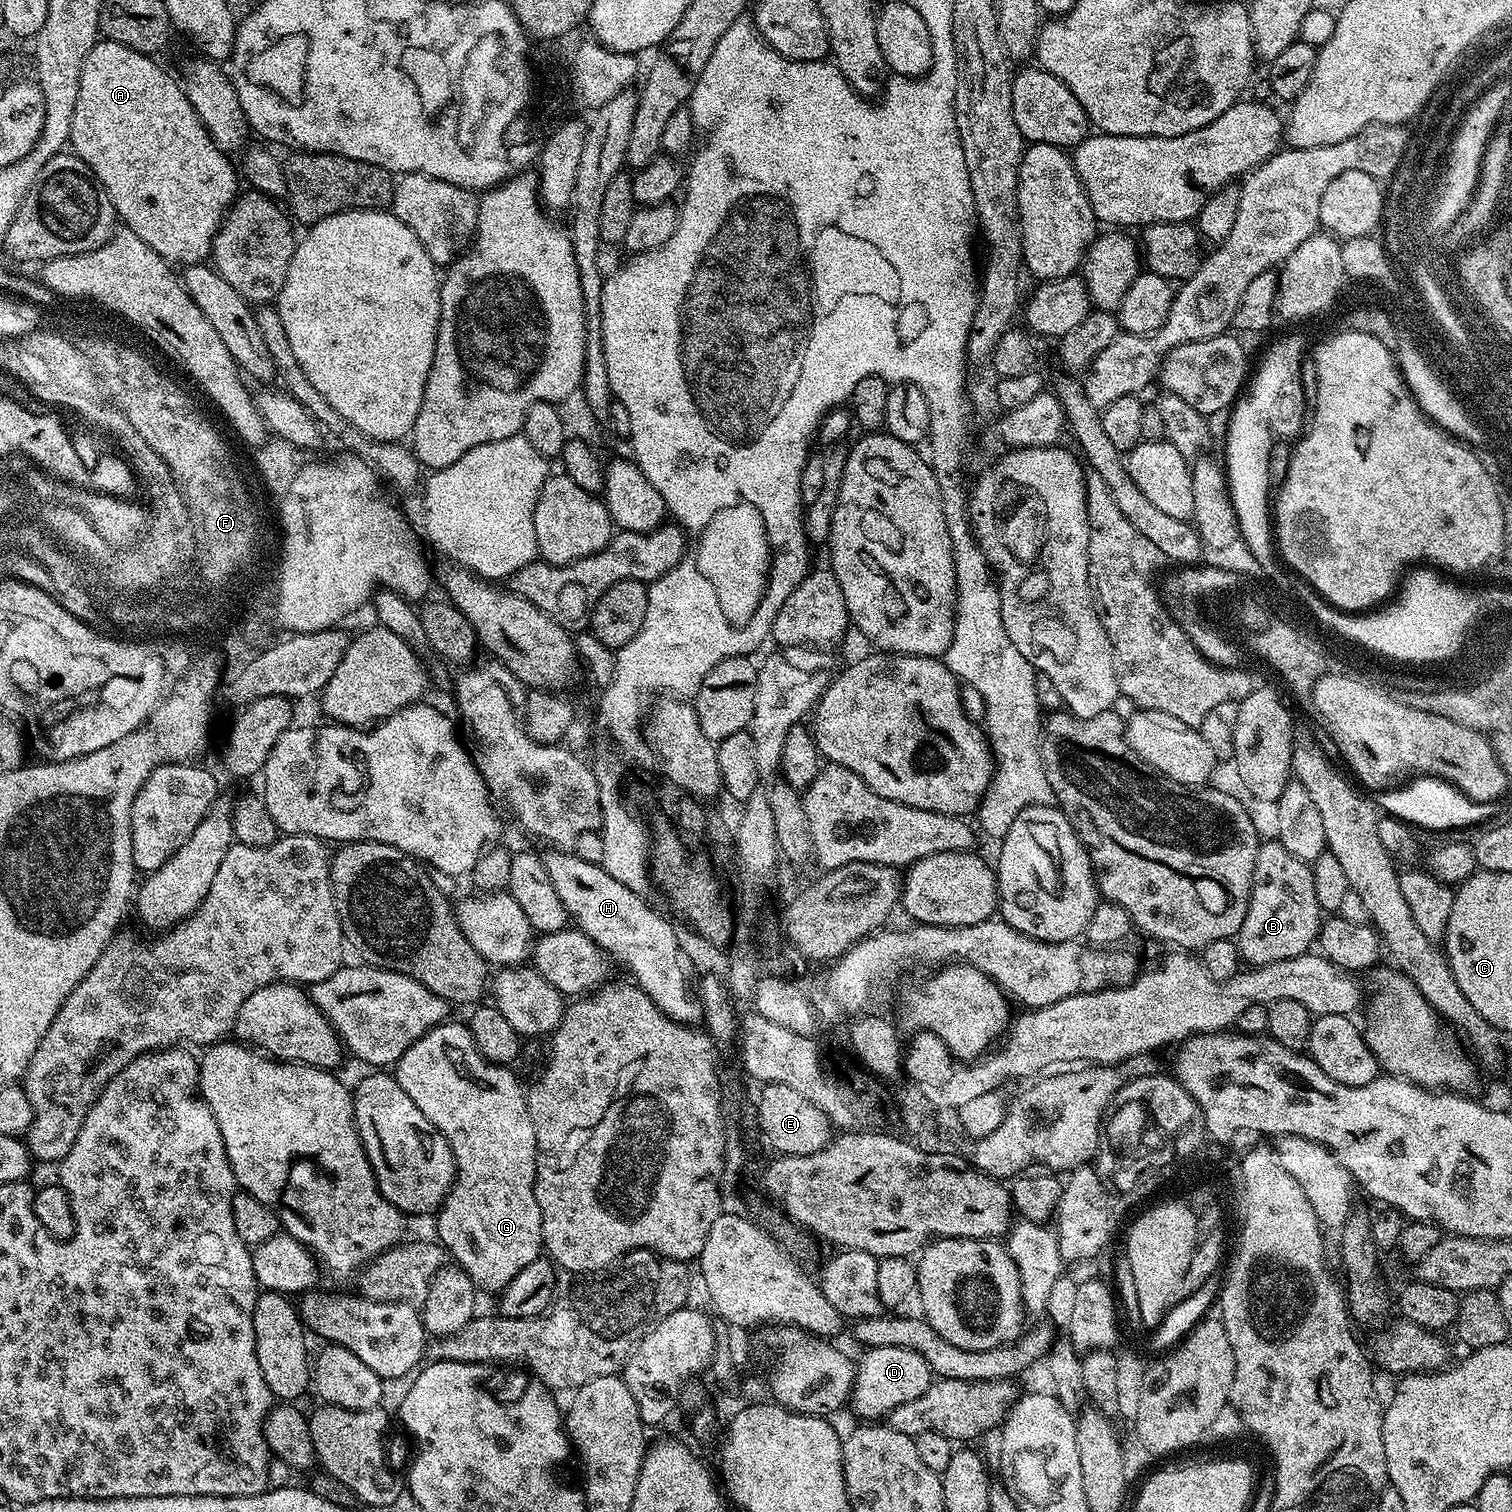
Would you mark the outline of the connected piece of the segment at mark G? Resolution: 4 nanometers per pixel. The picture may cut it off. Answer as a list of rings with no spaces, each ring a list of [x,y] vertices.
[[[452,1023],[439,1024],[436,1028],[431,1028],[422,1038],[418,1038],[418,1042],[414,1042],[414,1046],[410,1046],[410,1050],[406,1050],[406,1054],[402,1054],[402,1058],[396,1061],[394,1075],[398,1086],[402,1086],[402,1090],[406,1090],[406,1094],[410,1094],[410,1102],[414,1102],[414,1106],[418,1106],[418,1110],[422,1110],[422,1114],[426,1114],[428,1121],[444,1135],[452,1151],[452,1157],[456,1160],[456,1179],[453,1180],[452,1189],[448,1191],[448,1196],[444,1199],[444,1203],[440,1205],[438,1215],[435,1217],[435,1219],[437,1218],[436,1232],[440,1235],[437,1236],[439,1243],[444,1245],[449,1257],[455,1261],[460,1271],[465,1272],[470,1277],[477,1289],[484,1291],[485,1288],[488,1292],[499,1294],[512,1281],[514,1274],[518,1274],[518,1270],[530,1266],[530,1262],[541,1259],[544,1247],[542,1214],[538,1210],[538,1202],[536,1201],[534,1122],[530,1122],[530,1110],[528,1109],[525,1085],[520,1085],[519,1078],[512,1073],[513,1069],[503,1064],[492,1064],[481,1054],[474,1042],[474,1038],[470,1034],[467,1023]]]

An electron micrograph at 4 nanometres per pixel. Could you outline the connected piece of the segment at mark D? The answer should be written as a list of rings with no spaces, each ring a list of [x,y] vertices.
[[[882,1346],[881,1348],[869,1348],[863,1354],[865,1356],[856,1364],[856,1381],[852,1387],[850,1408],[853,1408],[858,1415],[865,1416],[865,1421],[876,1422],[887,1417],[889,1412],[902,1406],[902,1402],[914,1402],[918,1394],[926,1394],[926,1390],[934,1383],[934,1377],[926,1358],[914,1350],[908,1350],[902,1346]]]

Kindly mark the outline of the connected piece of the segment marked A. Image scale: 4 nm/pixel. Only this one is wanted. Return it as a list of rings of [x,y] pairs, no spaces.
[[[101,39],[86,56],[85,64],[82,66],[80,89],[77,94],[77,105],[74,106],[74,122],[72,123],[72,139],[70,141],[71,151],[79,160],[86,162],[90,166],[93,176],[99,184],[103,184],[110,202],[114,206],[117,217],[122,221],[123,227],[134,230],[146,246],[153,248],[164,260],[173,265],[187,266],[198,264],[209,259],[212,251],[212,239],[216,236],[216,231],[220,229],[224,222],[224,215],[232,207],[233,200],[238,195],[236,180],[238,184],[238,168],[230,161],[229,153],[223,152],[210,138],[206,126],[198,118],[194,106],[190,106],[188,95],[184,93],[181,81],[176,80],[164,68],[159,68],[151,55],[144,55],[138,50],[131,49],[130,46],[120,45],[110,39]]]

